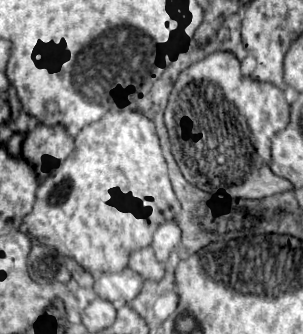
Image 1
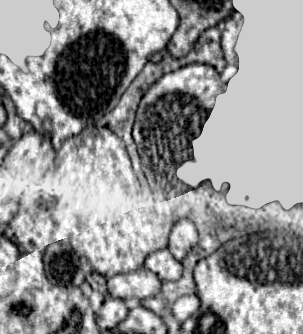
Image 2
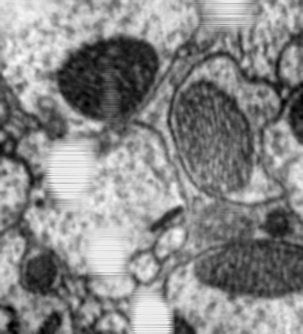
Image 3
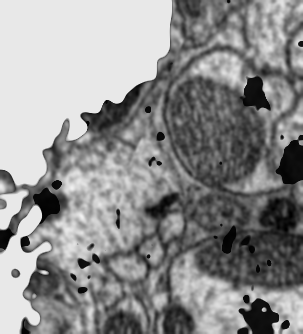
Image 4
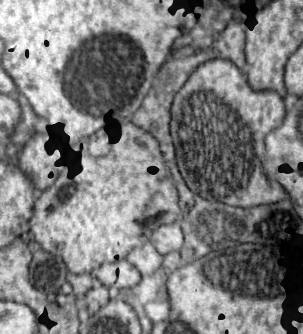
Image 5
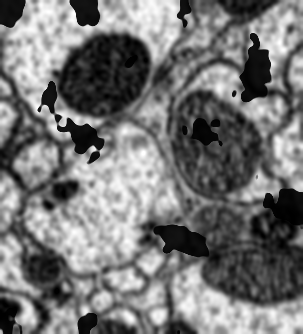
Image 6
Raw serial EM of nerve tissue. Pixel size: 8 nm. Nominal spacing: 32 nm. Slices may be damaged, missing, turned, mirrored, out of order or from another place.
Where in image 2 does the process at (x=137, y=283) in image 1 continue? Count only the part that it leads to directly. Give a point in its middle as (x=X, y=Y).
(x=144, y=284)

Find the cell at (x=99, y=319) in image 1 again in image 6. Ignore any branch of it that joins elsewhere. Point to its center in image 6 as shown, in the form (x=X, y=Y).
(x=103, y=301)

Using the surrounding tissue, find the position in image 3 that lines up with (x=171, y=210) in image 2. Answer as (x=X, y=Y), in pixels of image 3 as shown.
(x=165, y=217)

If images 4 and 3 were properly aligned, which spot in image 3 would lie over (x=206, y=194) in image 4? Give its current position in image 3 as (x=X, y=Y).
(x=210, y=206)

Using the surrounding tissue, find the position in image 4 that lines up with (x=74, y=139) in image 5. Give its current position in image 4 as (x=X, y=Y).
(x=65, y=150)

